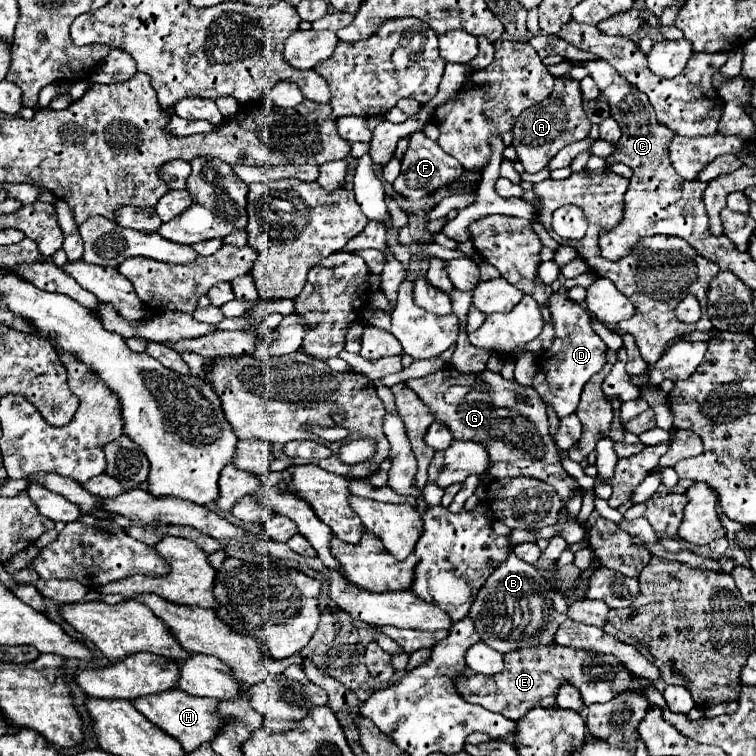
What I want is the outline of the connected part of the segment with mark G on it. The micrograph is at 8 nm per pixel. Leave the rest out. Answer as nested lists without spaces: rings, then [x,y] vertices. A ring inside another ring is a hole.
[[[446,365],[444,369],[420,379],[408,379],[406,385],[424,401],[424,405],[430,407],[436,421],[444,423],[450,429],[454,439],[470,439],[486,447],[488,455],[492,457],[492,463],[488,467],[488,473],[492,477],[536,477],[552,485],[562,501],[568,501],[572,491],[578,487],[576,479],[570,477],[560,465],[556,443],[548,435],[546,403],[532,387],[524,387],[518,381],[508,381],[500,373],[492,371],[486,371],[484,375],[462,375],[452,365]],[[474,379],[486,381],[490,385],[490,391],[484,393],[472,389]],[[454,385],[466,385],[470,387],[470,391],[458,405],[448,405],[444,401],[444,393],[448,391],[448,387]],[[516,395],[528,397],[528,403],[518,403]]]

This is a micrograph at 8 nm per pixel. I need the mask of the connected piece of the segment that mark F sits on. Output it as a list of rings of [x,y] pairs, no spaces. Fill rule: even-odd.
[[[416,131],[408,137],[408,149],[402,159],[402,171],[392,185],[400,195],[408,199],[422,199],[438,191],[440,187],[448,187],[448,183],[456,183],[458,177],[460,177],[460,165],[452,161],[452,157],[446,155],[436,141],[428,139],[422,131]]]

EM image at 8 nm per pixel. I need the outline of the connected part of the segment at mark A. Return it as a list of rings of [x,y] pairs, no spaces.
[[[556,77],[554,91],[548,99],[528,107],[520,113],[516,125],[512,127],[512,147],[518,151],[518,159],[528,173],[536,173],[548,165],[548,161],[566,145],[580,141],[590,131],[590,119],[582,109],[582,93],[580,81]]]

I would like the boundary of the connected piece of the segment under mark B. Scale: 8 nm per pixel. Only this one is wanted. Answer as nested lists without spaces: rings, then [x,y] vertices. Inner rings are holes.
[[[510,549],[508,559],[496,567],[484,587],[476,593],[468,615],[474,621],[482,643],[506,655],[508,651],[524,647],[554,645],[552,635],[556,635],[556,627],[560,627],[560,623],[568,617],[568,601],[552,587],[552,583],[548,583],[538,567],[524,563],[516,557],[514,549]]]

